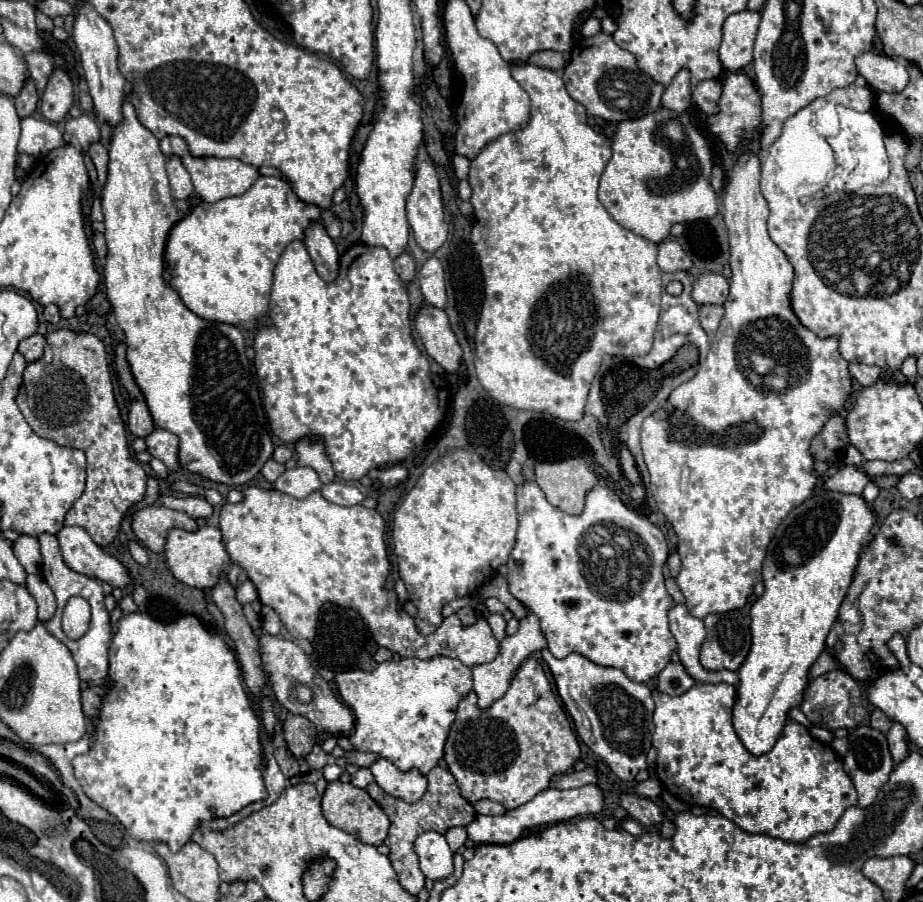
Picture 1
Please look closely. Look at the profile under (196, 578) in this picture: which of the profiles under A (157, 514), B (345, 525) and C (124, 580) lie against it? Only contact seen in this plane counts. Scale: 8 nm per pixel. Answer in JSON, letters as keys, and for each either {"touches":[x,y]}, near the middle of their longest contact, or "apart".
{"A":{"touches":[176,527]},"B":{"touches":[224,545]},"C":"apart"}

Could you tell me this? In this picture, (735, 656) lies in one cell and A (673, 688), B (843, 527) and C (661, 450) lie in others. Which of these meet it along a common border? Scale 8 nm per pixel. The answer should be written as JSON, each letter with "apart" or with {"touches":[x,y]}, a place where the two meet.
{"A":"apart","B":{"touches":[750,640]},"C":{"touches":[723,612]}}

